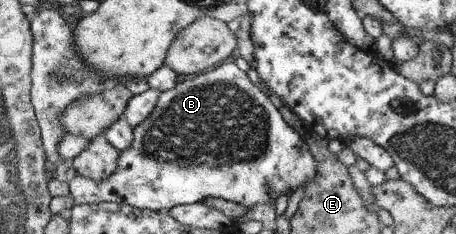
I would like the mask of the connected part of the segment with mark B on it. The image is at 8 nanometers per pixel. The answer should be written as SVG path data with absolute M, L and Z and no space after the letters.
M232 59L223 61L209 71L202 71L197 75L181 78L174 88L161 91L160 96L156 99L156 106L154 106L152 112L150 112L140 124L137 124L131 129L132 142L130 142L130 146L126 146L126 150L118 151L116 168L114 168L114 172L112 172L108 178L96 182L82 175L75 175L66 182L68 184L69 196L72 196L74 204L109 202L128 205L137 210L146 209L160 213L167 212L176 205L197 203L205 198L214 197L228 202L235 202L236 204L240 204L240 206L244 206L244 208L251 208L255 204L266 204L266 206L268 206L268 204L274 204L274 200L276 200L278 196L288 197L296 188L305 187L315 175L315 159L309 153L306 142L284 122L280 113L278 113L278 109L272 105L271 100L248 79L244 71L241 71L234 65Z

